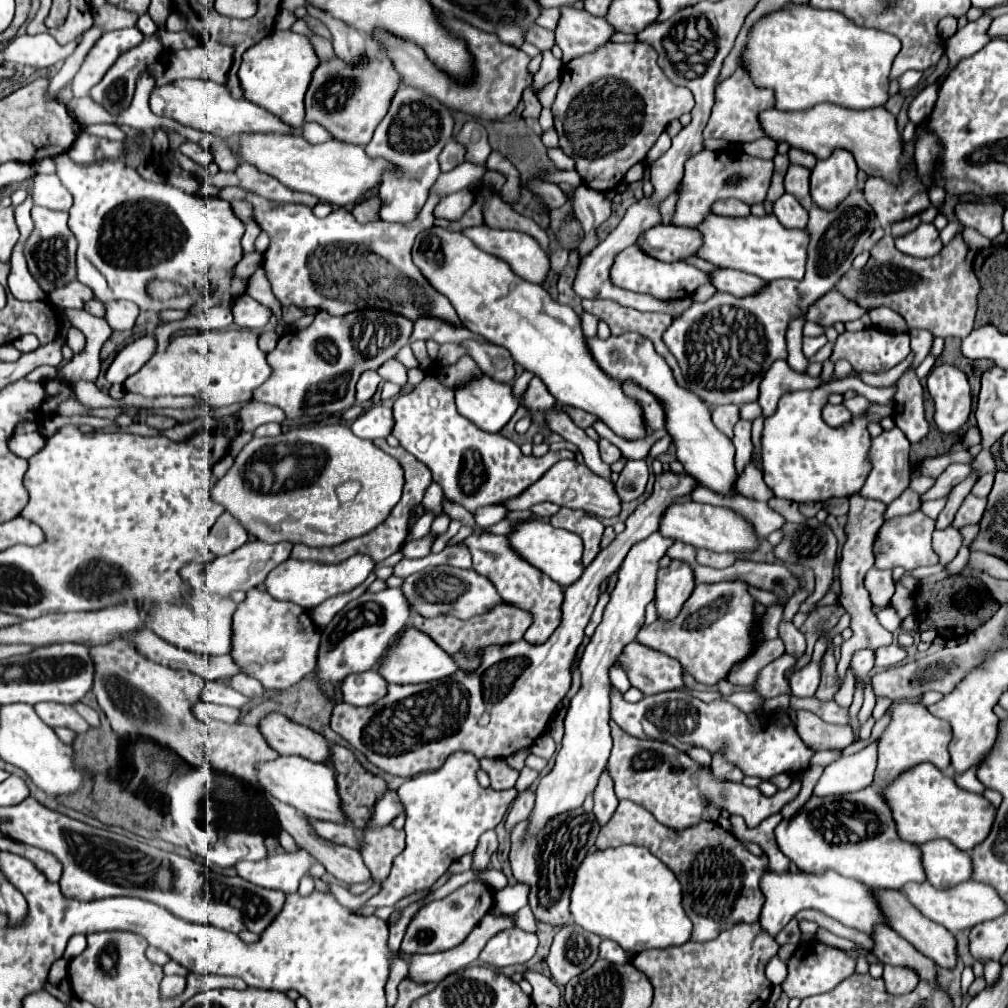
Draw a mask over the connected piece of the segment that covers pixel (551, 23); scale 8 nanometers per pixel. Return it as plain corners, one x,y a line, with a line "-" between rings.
543,9
541,17
537,17
537,25
547,27
547,29
551,29
551,31
555,29
557,21
559,21
559,9

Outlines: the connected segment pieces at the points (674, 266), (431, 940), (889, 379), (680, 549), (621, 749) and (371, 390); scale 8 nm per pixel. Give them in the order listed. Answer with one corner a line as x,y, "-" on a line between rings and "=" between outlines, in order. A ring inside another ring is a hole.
637,245
633,247
627,247
623,249
613,265
611,265
611,273
609,273
611,281
621,287
621,289
627,289
627,291
633,291
633,293
645,293
645,295
651,295
655,299
661,299
661,301
671,301
671,299
687,299
695,293
695,289
703,283
709,283
709,275
695,269
693,265
687,265
687,263
661,263
661,261
655,261
651,257
647,257
=
471,881
471,883
463,885
461,889
453,891
451,895
447,895
445,899
439,899
439,901
433,901
429,905
421,907
421,911
411,919
411,923
407,927
405,939
401,943
401,951
405,951
405,953
447,951
447,949
459,945
491,907
493,907
491,889
481,881
=
911,353
903,363
899,363
897,367
885,371
885,373
879,373
879,375
873,375
873,373
861,373
859,377
861,377
867,385
873,385
873,387
891,387
891,385
897,381
897,377
901,377
903,371
907,371
907,369
911,367
911,363
913,363
913,353
=
675,541
675,545
667,551
667,555
671,559
677,559
677,561
685,561
685,563
691,563
691,565
695,563
695,547
681,543
681,541
=
611,721
611,735
613,735
613,751
609,757
609,773
615,781
615,793
617,799
629,799
637,805
643,805
649,813
655,815
655,819
663,825
671,825
673,829
685,829
687,825
695,825
699,821
717,821
721,809
727,809
729,813
741,815
745,819
747,827
757,827
763,819
767,819
773,813
779,813
789,801
793,801
801,789
801,781
795,780
790,787
780,790
773,797
765,797
759,789
755,787
745,787
743,783
727,783
727,781
715,781
711,777
711,771
701,769
695,761
691,761
691,757
667,743
661,741
651,741
651,739
637,739
631,737
627,733
623,733
623,729
619,729
619,725
615,725
=
365,371
357,383
357,401
359,403
369,401
375,395
379,383
381,383
381,377
377,371

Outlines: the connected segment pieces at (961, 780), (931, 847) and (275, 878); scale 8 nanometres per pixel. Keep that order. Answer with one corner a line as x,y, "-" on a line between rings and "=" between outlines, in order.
971,767
971,771
967,771
967,773
963,773
963,775
955,775
955,783
957,783
961,789
965,789
965,791
971,791
971,793
983,793
985,787
977,781
975,769
977,769
977,767
=
933,839
919,845
919,849
927,883
933,887
945,889
971,879
969,855
965,851
959,851
951,841
=
297,847
297,851
293,853
283,851
255,863
239,863
235,865
235,869
239,877
259,887
277,889
283,893
295,893
299,887
299,879
309,871
311,865
313,857
305,849

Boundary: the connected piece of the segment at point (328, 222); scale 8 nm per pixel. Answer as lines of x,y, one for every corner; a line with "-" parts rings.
465,161
449,173
441,173
435,185
429,189
429,199
419,217
411,223
377,221
359,225
347,209
337,209
329,217
319,219
305,205
277,205
239,187
221,189
219,197
225,201
231,201
231,197
251,201
255,221
271,237
271,245
263,257
263,267
275,297
283,305
327,311
335,317
343,317
359,309
379,309
399,313
411,321
427,315
461,327
461,321
449,299
433,289
411,261
411,245
417,233
433,227
433,209
437,203
443,197
469,187
473,181
481,181
485,171
487,165

